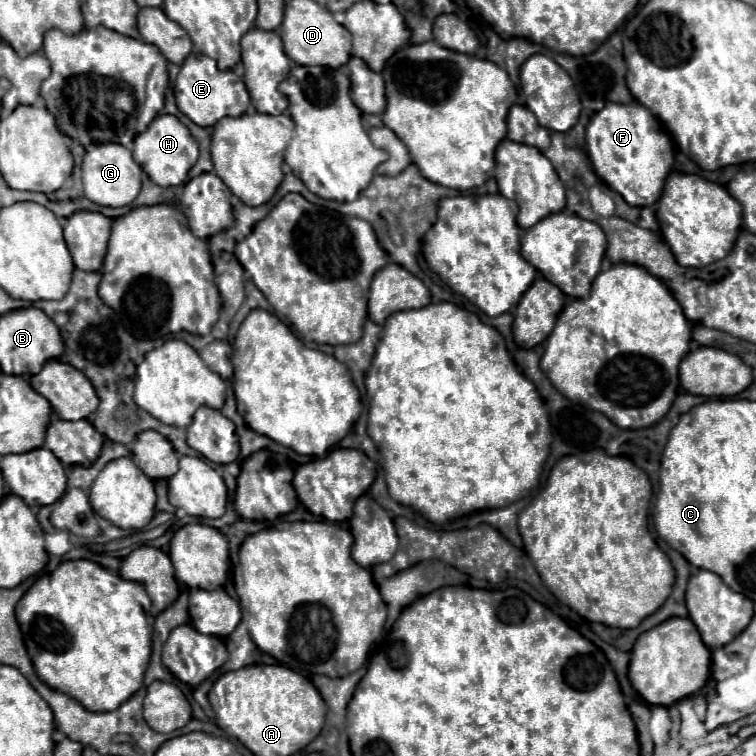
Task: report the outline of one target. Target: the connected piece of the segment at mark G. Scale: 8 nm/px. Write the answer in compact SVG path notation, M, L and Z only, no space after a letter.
M115 142L90 144L85 150L85 159L81 167L85 197L105 207L129 205L141 189L141 175L143 175L143 169L135 163L131 151Z

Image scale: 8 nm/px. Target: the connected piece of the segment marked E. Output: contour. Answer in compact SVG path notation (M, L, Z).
M191 53L175 81L175 101L181 113L185 113L199 127L213 127L223 117L239 117L249 107L249 93L241 77L233 71L219 71L217 63L205 55Z

